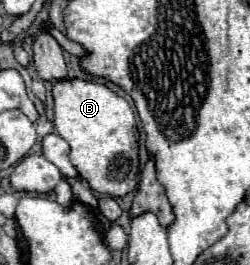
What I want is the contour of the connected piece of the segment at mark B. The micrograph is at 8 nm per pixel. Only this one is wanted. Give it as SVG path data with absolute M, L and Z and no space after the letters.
M62 80L52 88L54 130L70 144L70 162L94 192L126 196L138 180L138 128L130 104L100 82Z

